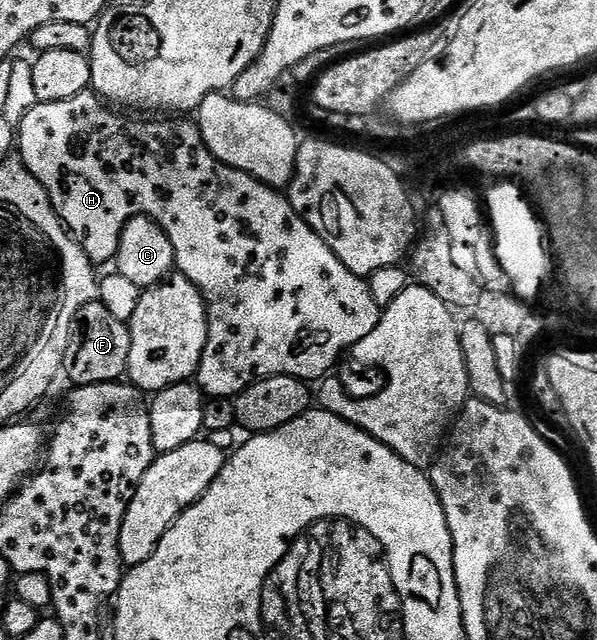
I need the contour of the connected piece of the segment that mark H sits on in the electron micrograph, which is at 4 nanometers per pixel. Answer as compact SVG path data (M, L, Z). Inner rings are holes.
M89 90L82 94L74 94L74 98L62 98L62 102L36 102L33 108L25 114L18 124L18 156L24 165L42 182L46 194L51 198L56 212L65 228L76 237L77 242L84 247L86 254L97 265L115 261L120 231L128 220L136 216L149 216L170 238L170 246L174 246L176 268L179 275L190 278L204 299L208 311L208 337L204 353L200 359L200 369L196 371L194 380L205 397L227 396L235 398L242 390L246 390L256 380L264 380L268 376L293 376L305 382L319 381L327 377L328 372L341 363L342 357L374 326L378 326L382 309L374 302L368 289L367 279L355 276L349 268L326 246L326 242L310 225L294 210L291 199L283 191L277 190L271 184L263 184L250 174L223 164L206 146L200 133L199 123L188 118L148 118L152 120L131 120L123 111L109 106L95 91Z

